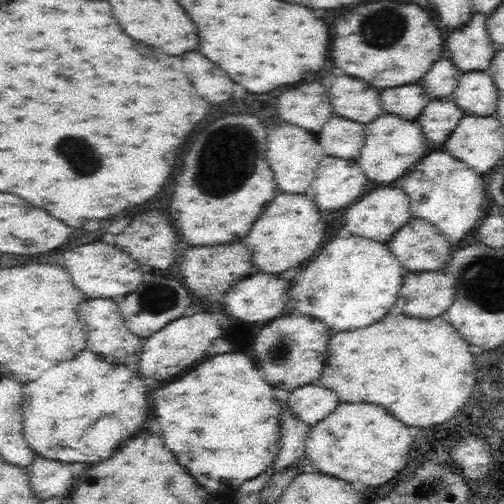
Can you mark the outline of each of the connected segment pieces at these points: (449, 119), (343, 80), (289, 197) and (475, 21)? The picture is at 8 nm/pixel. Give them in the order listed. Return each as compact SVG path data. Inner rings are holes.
M432 97L416 120L422 124L426 138L430 136L432 140L442 142L465 115L465 110L453 100Z
M338 76L336 84L330 88L329 97L335 114L359 123L369 123L384 112L381 89L366 84L356 76Z
M306 190L302 196L302 192L278 191L264 206L252 224L252 230L244 236L244 242L248 242L248 246L252 250L252 258L258 264L258 266L254 266L255 268L264 269L266 272L284 272L284 270L290 272L290 270L297 270L302 265L302 260L308 260L316 252L316 248L324 240L326 226L320 226L322 216L318 214L320 208L316 204L314 196L306 196L306 194L310 194L310 192Z
M474 10L464 24L454 27L448 34L445 46L462 72L488 70L492 57L499 49L488 31L488 17L488 14Z

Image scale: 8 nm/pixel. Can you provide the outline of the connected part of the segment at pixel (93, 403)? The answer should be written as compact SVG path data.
M84 350L78 352L74 358L50 368L42 378L28 382L24 386L24 400L21 402L24 417L23 436L34 450L38 450L44 456L50 456L50 458L38 456L32 460L30 466L30 482L40 498L48 498L53 494L64 496L74 484L72 462L106 460L108 454L112 454L112 448L118 448L120 444L118 438L122 434L130 432L132 436L146 422L150 388L144 382L144 378L136 366L130 370L124 364L104 360L100 354L94 354L92 350Z

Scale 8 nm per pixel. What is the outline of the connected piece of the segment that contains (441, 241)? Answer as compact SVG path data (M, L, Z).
M414 216L388 240L404 269L416 272L442 270L450 260L450 242L436 224Z

